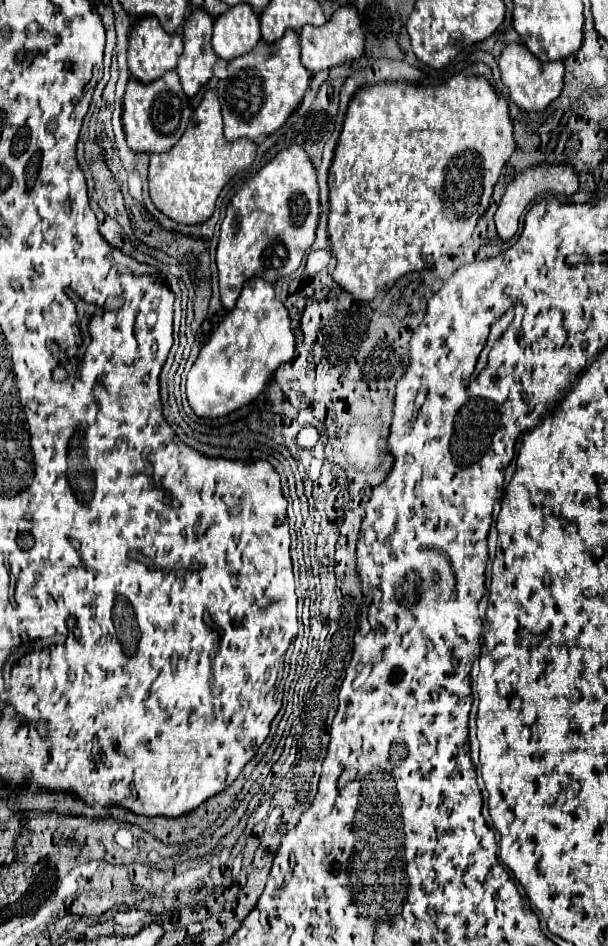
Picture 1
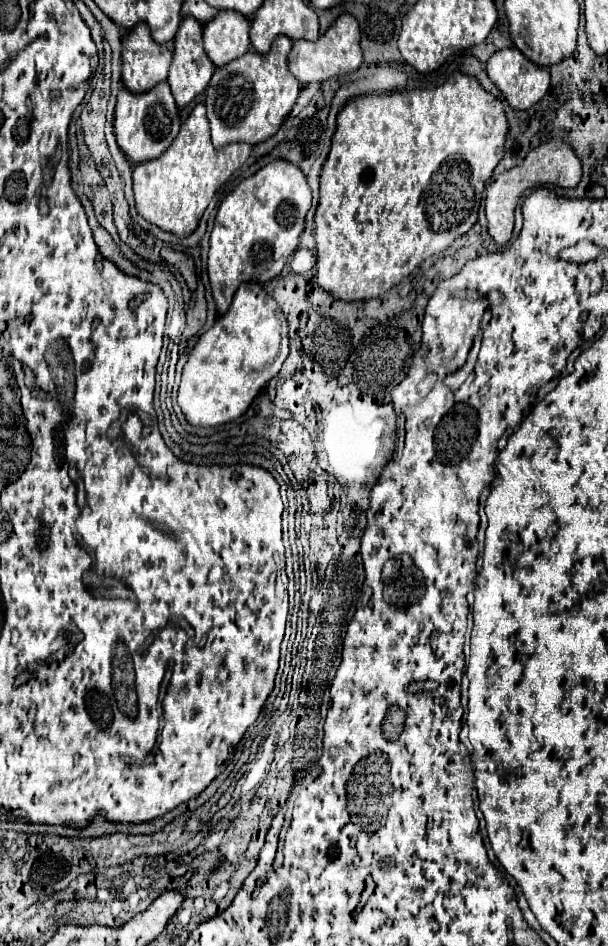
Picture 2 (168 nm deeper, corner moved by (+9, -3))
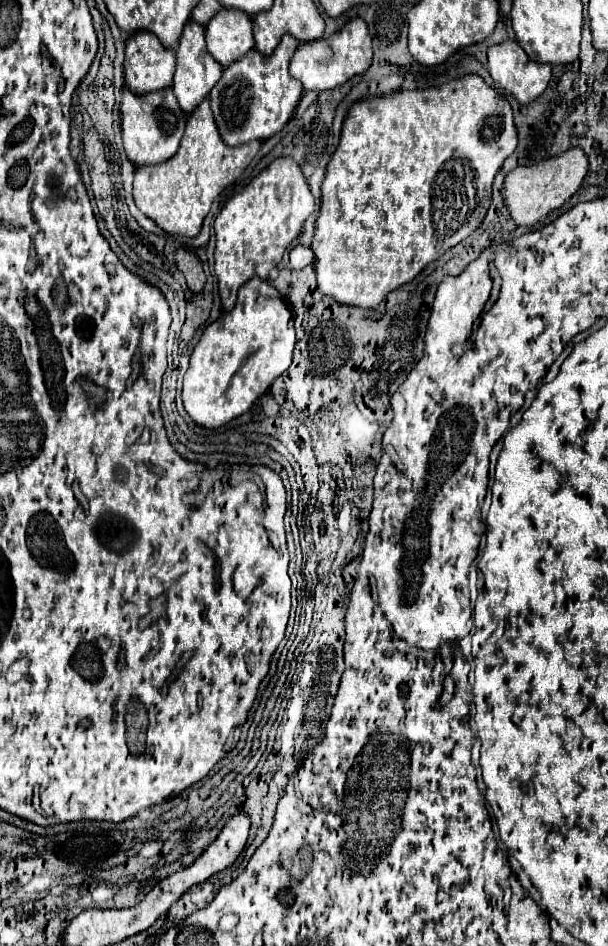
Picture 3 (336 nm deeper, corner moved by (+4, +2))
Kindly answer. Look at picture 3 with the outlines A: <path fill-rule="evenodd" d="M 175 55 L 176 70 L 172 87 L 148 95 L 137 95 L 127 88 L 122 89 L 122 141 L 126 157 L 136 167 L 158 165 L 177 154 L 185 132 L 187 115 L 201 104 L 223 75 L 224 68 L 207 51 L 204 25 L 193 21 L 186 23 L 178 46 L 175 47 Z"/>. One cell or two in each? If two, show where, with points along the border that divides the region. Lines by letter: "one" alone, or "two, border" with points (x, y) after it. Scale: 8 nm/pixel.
A: two, border (172, 87), (176, 103), (186, 115)

